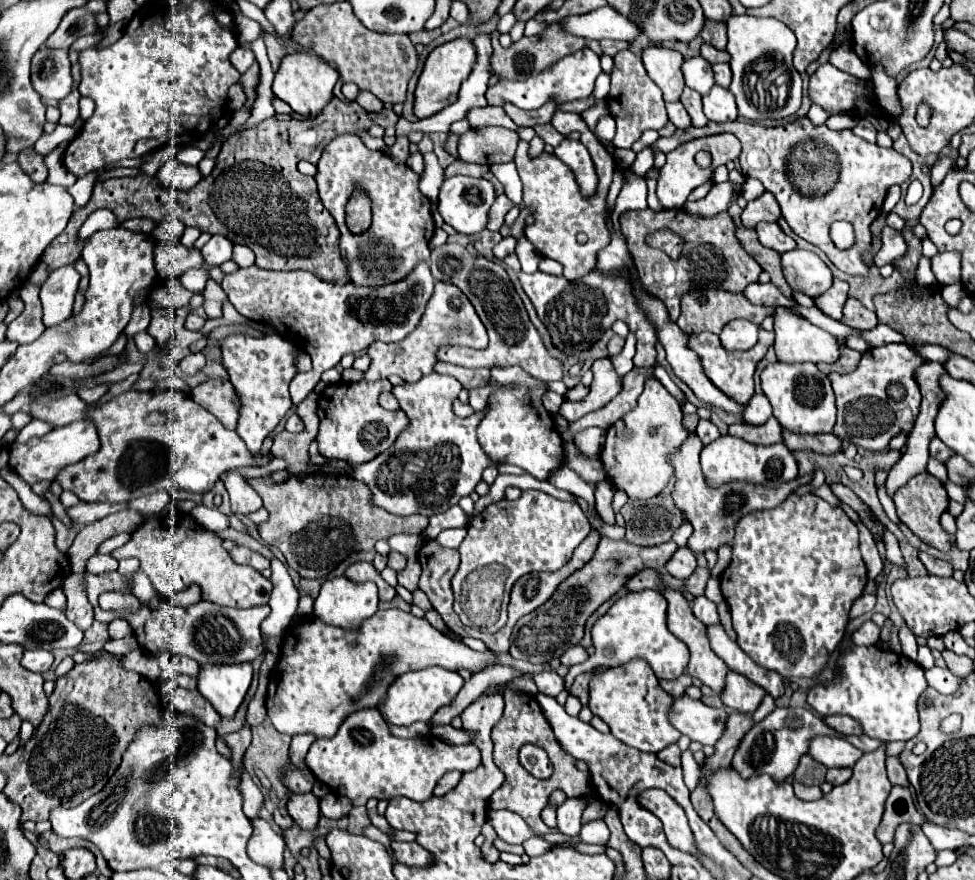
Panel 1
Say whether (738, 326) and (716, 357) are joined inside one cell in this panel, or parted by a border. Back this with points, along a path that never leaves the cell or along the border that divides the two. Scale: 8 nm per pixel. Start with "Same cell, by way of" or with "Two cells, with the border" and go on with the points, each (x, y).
Two cells, with the border (718, 336), (719, 345), (722, 346), (722, 348), (725, 351), (748, 351), (750, 348), (753, 348), (757, 344), (758, 332), (760, 328)

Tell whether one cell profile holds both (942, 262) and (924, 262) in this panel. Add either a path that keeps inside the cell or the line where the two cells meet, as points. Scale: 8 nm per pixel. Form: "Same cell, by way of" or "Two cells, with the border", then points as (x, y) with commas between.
Two cells, with the border (931, 258), (931, 267), (940, 285)

